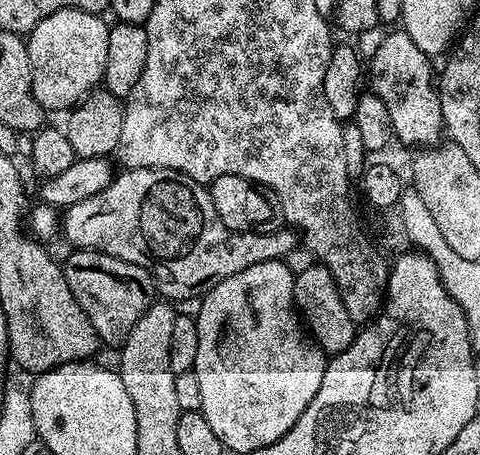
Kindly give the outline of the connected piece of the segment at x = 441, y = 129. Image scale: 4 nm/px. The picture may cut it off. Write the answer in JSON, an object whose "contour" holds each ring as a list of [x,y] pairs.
{"contour":[[[403,29],[389,30],[378,53],[371,55],[366,63],[366,83],[372,86],[369,87],[371,94],[386,101],[393,136],[411,149],[439,144],[446,131],[434,71],[432,75],[432,63],[430,56],[422,53],[422,49],[410,41]]]}

